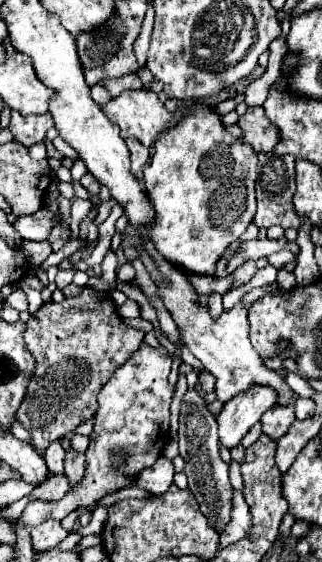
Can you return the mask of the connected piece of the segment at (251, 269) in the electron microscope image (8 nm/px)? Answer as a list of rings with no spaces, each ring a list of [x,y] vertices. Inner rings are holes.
[[[245,262],[243,266],[239,266],[235,272],[233,272],[233,276],[235,276],[235,288],[237,286],[243,286],[245,282],[249,282],[251,280],[251,276],[257,272],[257,266],[255,266],[255,262]]]

